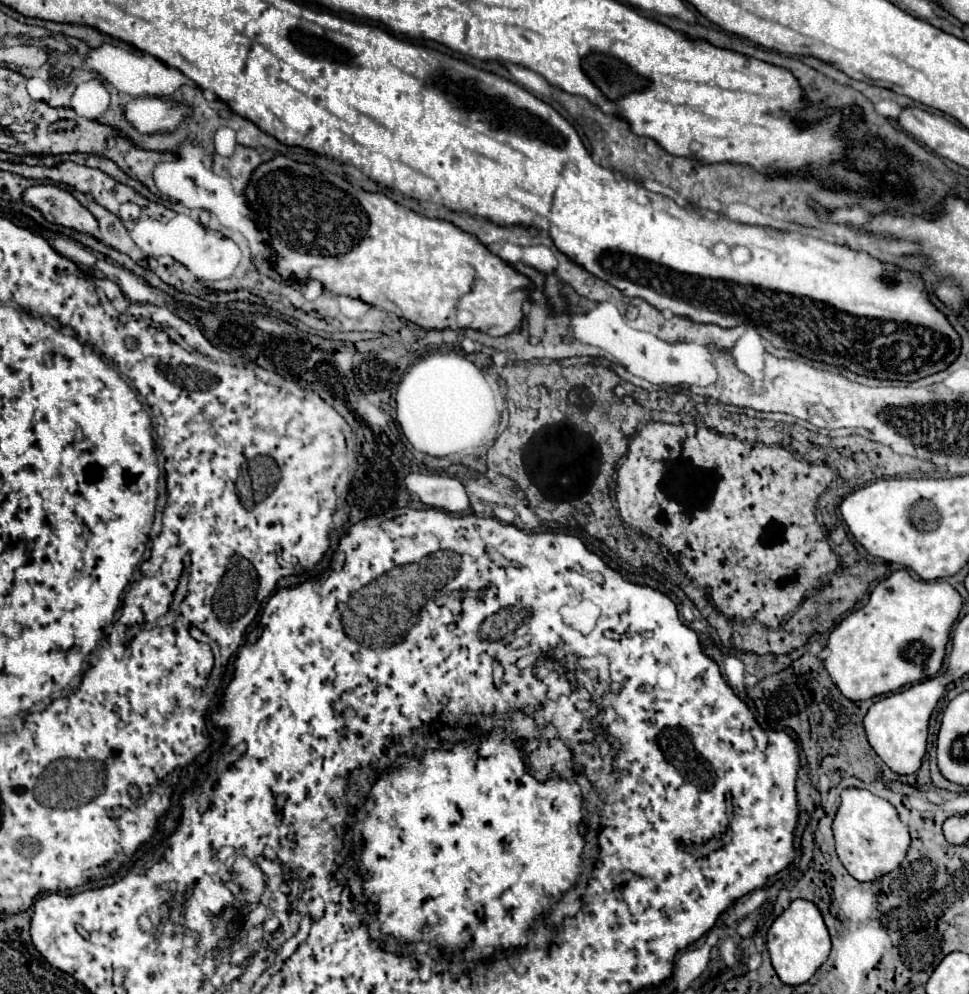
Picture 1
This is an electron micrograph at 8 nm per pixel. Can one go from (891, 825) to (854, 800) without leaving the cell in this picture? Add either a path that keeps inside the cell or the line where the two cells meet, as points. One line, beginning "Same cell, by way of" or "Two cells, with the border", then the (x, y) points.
Same cell, by way of (876, 812)

